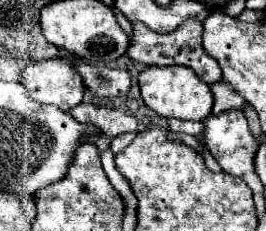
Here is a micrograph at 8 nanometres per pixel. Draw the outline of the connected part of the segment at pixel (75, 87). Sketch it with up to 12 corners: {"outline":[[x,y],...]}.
{"outline":[[64,58],[28,64],[22,86],[40,104],[68,112],[84,96]]}

